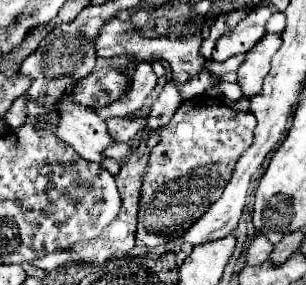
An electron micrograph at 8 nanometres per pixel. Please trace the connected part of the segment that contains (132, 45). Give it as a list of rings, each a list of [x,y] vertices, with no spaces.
[[[117,18],[109,20],[109,24],[105,24],[105,28],[101,28],[101,36],[97,36],[97,58],[115,58],[115,56],[123,56],[123,58],[133,58],[133,60],[151,60],[151,58],[161,58],[167,60],[173,72],[173,82],[177,84],[177,90],[181,92],[181,86],[197,76],[203,66],[205,60],[199,54],[199,46],[201,46],[201,36],[193,34],[189,38],[183,40],[169,40],[169,38],[143,38],[141,34],[133,34],[133,36],[125,36],[125,28],[129,28],[129,22],[121,22]]]

